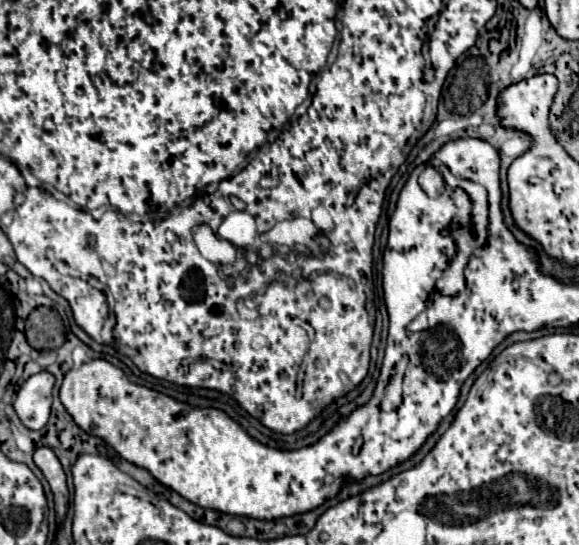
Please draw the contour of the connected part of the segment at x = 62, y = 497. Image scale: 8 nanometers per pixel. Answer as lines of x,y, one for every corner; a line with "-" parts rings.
44,446
34,452
34,464
42,470
44,478
50,484
50,490
54,494
56,512
66,512
68,510
68,488
66,488
66,474
62,470
60,460
50,448

